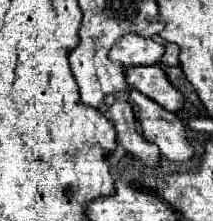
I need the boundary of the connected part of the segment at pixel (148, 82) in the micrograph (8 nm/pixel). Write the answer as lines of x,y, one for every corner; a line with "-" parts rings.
133,66
125,68
125,80
129,86
149,96
169,112
179,112
183,108
183,94
169,82
161,66

